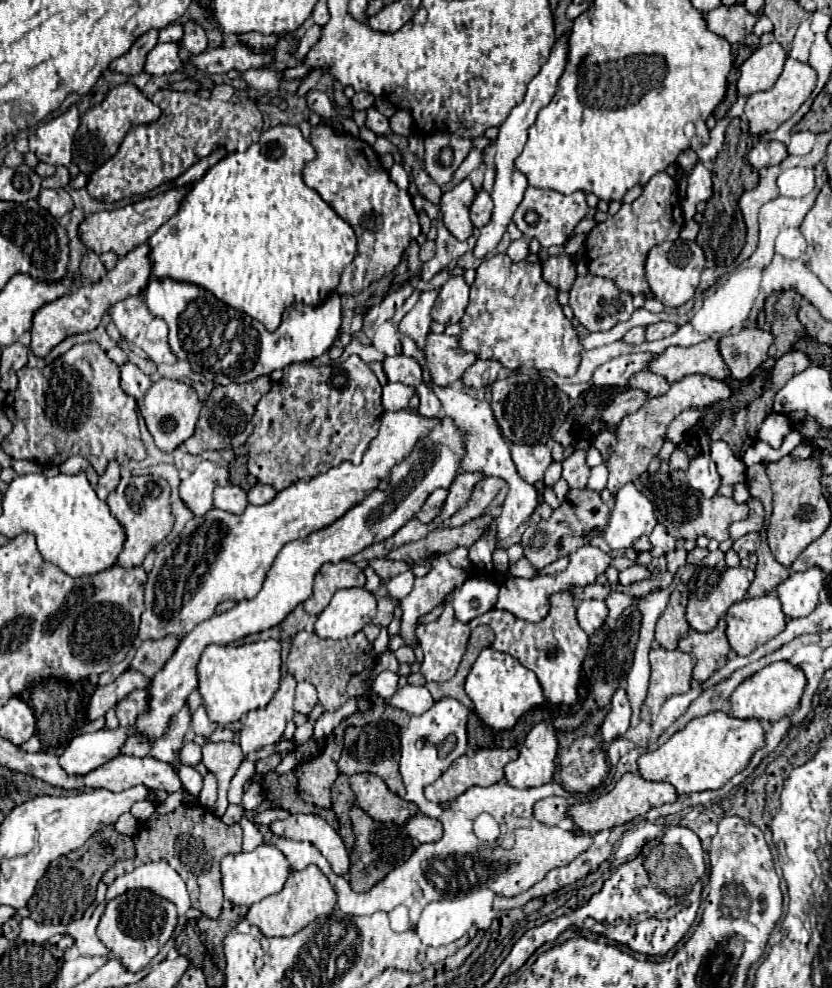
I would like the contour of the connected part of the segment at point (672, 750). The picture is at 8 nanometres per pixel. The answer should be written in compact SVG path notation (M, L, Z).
M724 711L692 719L682 731L674 733L660 749L638 759L640 775L646 781L672 783L682 793L720 789L734 775L742 773L752 755L764 747L764 727L758 719L738 719Z

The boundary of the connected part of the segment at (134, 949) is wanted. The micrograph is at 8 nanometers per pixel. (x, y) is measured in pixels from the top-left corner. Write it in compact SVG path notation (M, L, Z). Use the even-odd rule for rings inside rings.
M128 891L112 899L98 925L100 941L122 961L128 971L140 971L154 955L164 947L176 929L176 907L174 903L154 895L152 891Z

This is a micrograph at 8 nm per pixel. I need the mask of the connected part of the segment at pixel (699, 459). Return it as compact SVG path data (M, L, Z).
M700 453L690 461L688 485L702 491L702 495L706 495L706 497L716 495L716 491L720 487L720 479L718 479L718 471L708 455Z

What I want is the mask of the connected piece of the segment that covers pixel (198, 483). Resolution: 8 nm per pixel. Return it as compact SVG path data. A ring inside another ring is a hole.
M202 461L194 473L180 483L180 497L194 511L196 517L212 509L212 491L218 485L228 485L228 469L214 461Z

